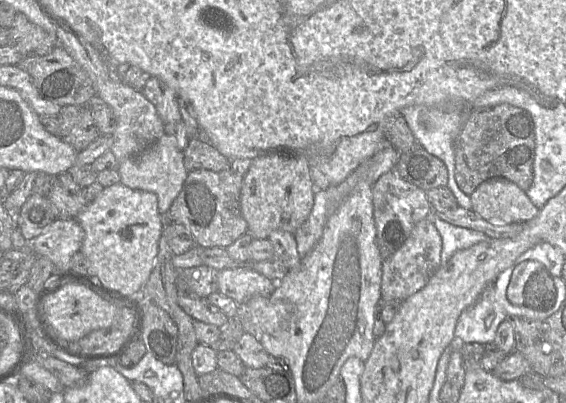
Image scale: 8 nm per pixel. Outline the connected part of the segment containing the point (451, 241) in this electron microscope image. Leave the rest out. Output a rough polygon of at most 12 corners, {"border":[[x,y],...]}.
{"border":[[432,221],[442,239],[441,265],[458,250],[490,239],[480,231]]}

